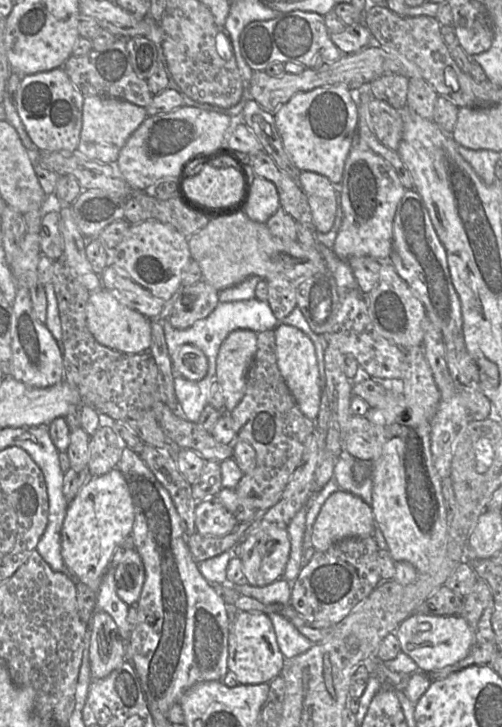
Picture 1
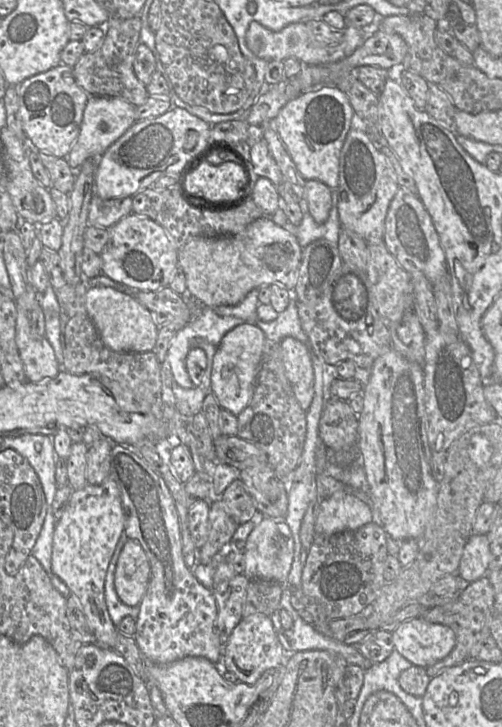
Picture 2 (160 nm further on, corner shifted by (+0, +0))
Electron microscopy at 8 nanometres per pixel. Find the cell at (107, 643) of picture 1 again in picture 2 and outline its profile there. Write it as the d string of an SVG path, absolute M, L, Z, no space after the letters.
M110 477L99 485L86 484L82 489L73 491L63 515L57 521L52 545L52 571L76 595L83 607L87 622L91 627L96 643L101 648L113 649L117 626L110 618L104 597L104 583L110 560L122 533L125 532L125 514L121 502L121 493L116 482Z

